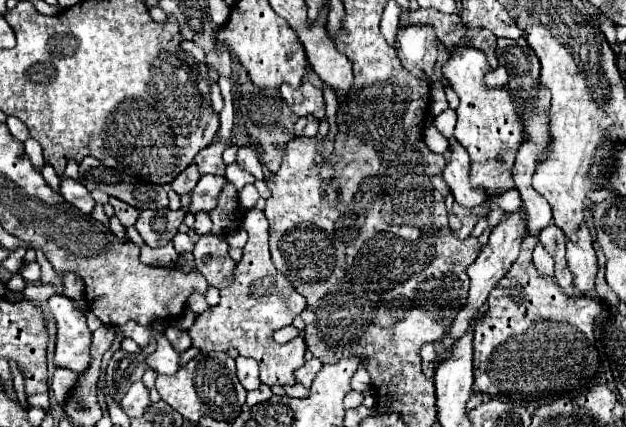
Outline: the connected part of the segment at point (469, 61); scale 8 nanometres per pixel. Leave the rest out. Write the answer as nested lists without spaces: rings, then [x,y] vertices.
[[[457,46],[453,48],[453,54],[443,64],[441,70],[443,78],[451,84],[451,88],[457,92],[461,100],[459,108],[455,110],[457,112],[455,138],[471,156],[471,184],[485,188],[489,196],[511,190],[515,186],[511,178],[513,162],[519,146],[525,142],[523,100],[513,98],[509,88],[489,88],[483,82],[485,74],[491,72],[491,66],[487,62],[487,56],[481,54],[481,50],[469,46]]]

